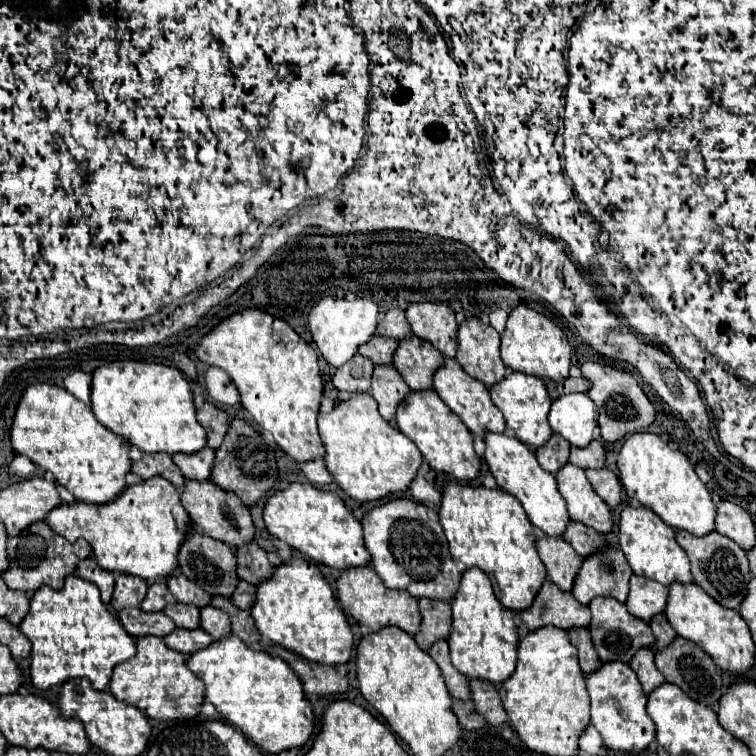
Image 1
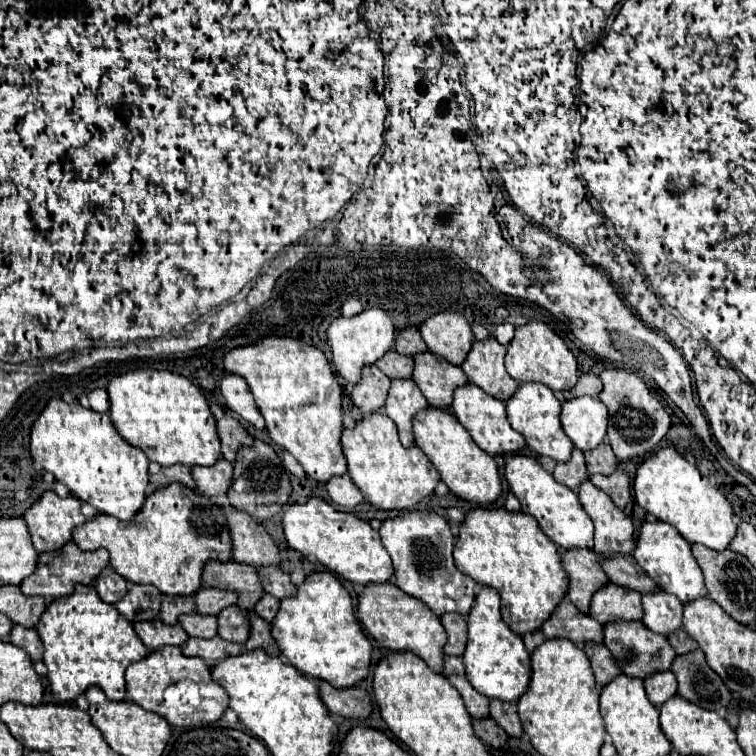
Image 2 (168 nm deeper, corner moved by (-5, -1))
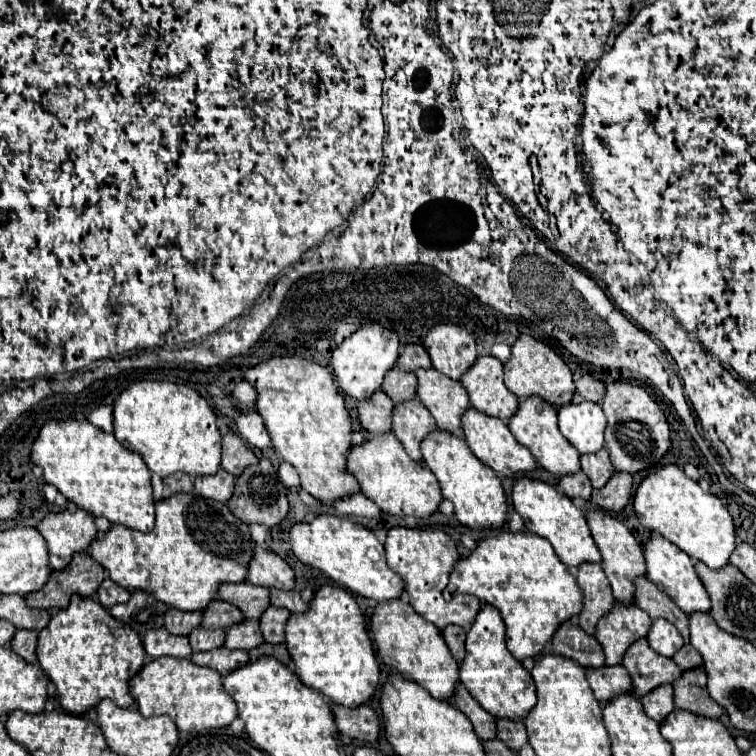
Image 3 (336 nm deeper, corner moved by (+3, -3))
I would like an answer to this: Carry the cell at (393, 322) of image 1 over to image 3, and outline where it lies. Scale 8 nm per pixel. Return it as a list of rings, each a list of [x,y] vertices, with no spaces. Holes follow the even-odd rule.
[[[407,345],[397,361],[397,367],[401,371],[417,371],[417,369],[429,369],[431,359],[427,351],[421,345]]]

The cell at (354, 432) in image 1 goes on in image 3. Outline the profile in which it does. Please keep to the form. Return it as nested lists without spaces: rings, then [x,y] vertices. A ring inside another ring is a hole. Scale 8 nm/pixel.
[[[393,433],[375,435],[363,445],[353,447],[349,453],[349,473],[359,481],[361,493],[377,503],[387,515],[413,515],[417,519],[425,519],[433,515],[443,501],[437,477],[423,463],[413,461]]]

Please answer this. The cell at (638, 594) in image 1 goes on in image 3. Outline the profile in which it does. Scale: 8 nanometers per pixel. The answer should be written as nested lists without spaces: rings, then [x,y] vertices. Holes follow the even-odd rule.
[[[665,619],[653,621],[649,635],[647,635],[647,641],[653,647],[653,651],[657,651],[659,655],[665,655],[669,659],[675,655],[677,649],[683,647],[683,639],[681,639],[679,631],[673,627],[673,623],[669,623]]]

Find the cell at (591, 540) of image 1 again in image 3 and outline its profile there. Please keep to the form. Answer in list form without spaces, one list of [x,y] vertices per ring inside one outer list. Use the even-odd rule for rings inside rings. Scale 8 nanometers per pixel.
[[[647,577],[643,579],[637,579],[635,581],[635,587],[637,587],[637,593],[635,593],[635,599],[637,599],[637,607],[641,607],[643,611],[647,611],[651,615],[651,619],[667,619],[671,621],[677,631],[681,633],[683,641],[689,643],[689,615],[683,613],[657,585],[653,585]]]

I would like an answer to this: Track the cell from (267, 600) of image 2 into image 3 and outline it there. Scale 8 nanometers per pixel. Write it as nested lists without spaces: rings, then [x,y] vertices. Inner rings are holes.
[[[269,607],[263,615],[261,615],[261,631],[267,643],[285,643],[285,623],[289,619],[289,611],[279,609],[279,607]]]

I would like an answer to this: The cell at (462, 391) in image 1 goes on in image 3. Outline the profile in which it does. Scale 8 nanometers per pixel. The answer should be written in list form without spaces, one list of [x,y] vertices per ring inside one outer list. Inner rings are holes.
[[[469,409],[463,415],[463,433],[465,433],[465,441],[469,445],[469,449],[475,453],[475,457],[479,461],[483,461],[485,465],[489,465],[493,471],[497,471],[503,477],[525,477],[531,471],[535,471],[537,463],[535,457],[529,453],[527,447],[523,447],[521,443],[517,443],[517,439],[513,437],[513,433],[509,431],[507,423],[495,417],[487,417],[477,409]]]

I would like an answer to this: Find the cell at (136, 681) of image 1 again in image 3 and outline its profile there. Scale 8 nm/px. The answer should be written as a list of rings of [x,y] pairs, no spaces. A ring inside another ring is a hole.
[[[163,657],[149,661],[131,681],[131,693],[143,717],[169,715],[175,719],[179,732],[207,733],[211,729],[229,727],[237,719],[237,705],[221,687],[221,673],[209,667],[193,665],[191,659]]]

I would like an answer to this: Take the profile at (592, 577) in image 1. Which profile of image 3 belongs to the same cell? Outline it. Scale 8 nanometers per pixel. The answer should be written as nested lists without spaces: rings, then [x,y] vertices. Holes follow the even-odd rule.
[[[615,601],[611,613],[607,613],[597,625],[597,641],[605,651],[607,665],[621,665],[621,655],[641,637],[647,637],[651,617],[635,605],[621,605]]]

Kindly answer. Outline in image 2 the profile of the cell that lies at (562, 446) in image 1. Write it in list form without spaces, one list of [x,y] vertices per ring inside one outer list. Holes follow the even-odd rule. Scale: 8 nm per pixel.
[[[573,449],[569,461],[555,465],[553,477],[557,479],[557,483],[561,483],[561,485],[565,485],[565,487],[569,487],[569,489],[573,489],[573,491],[577,491],[579,483],[587,477],[583,453],[581,453],[579,449]]]

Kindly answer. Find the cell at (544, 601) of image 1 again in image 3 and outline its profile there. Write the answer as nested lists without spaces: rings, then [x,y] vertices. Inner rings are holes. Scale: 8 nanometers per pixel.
[[[563,623],[557,629],[551,645],[553,645],[555,653],[577,661],[585,669],[605,665],[605,655],[603,655],[599,641],[595,637],[587,635],[579,625]]]

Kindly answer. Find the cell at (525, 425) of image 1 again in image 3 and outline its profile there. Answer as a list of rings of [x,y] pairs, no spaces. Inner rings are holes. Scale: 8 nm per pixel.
[[[529,397],[527,401],[523,401],[517,413],[509,419],[509,429],[515,435],[515,439],[521,445],[525,445],[533,453],[537,463],[549,473],[557,477],[565,477],[565,475],[581,471],[579,451],[561,435],[559,425],[557,425],[557,411],[549,403],[545,403],[541,397]]]

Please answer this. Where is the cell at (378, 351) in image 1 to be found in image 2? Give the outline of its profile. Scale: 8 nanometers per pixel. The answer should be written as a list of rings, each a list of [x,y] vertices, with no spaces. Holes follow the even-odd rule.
[[[397,351],[385,353],[381,361],[377,361],[377,367],[391,379],[407,379],[413,371],[413,357],[405,357]]]

